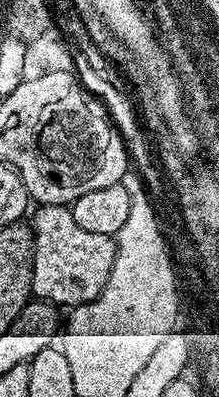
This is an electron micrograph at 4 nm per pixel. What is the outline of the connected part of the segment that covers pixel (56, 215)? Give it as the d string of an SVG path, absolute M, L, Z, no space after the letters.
M42 205L31 219L34 235L33 287L34 298L48 301L58 307L76 307L96 301L97 296L107 287L113 264L117 258L117 242L107 235L95 235L95 231L83 231L75 223L72 208L67 205Z

